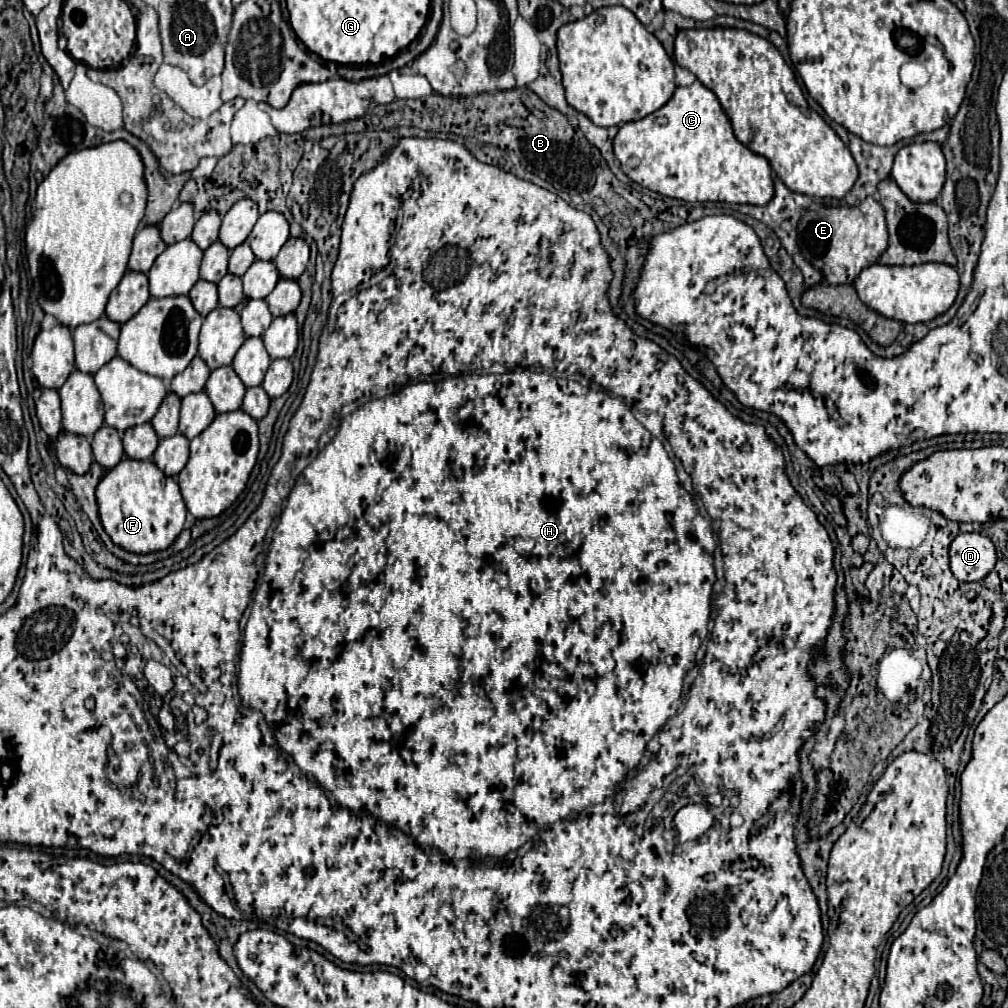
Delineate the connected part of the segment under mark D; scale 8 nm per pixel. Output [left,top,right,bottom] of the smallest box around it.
[950,534,996,582]

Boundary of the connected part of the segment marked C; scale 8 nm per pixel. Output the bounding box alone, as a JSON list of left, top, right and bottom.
[614,80,774,206]

